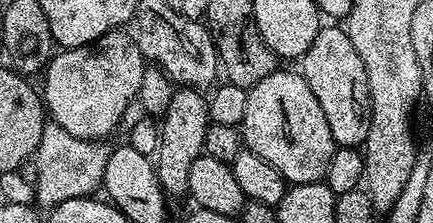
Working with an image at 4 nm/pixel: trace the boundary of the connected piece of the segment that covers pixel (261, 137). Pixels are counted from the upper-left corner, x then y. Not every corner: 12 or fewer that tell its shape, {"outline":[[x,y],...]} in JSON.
{"outline":[[282,68],[249,89],[245,148],[290,185],[336,148],[312,87]]}

